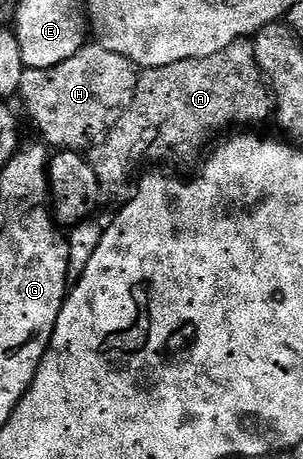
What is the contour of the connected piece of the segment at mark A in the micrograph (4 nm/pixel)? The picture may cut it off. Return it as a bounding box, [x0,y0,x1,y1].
[87,42,274,200]

